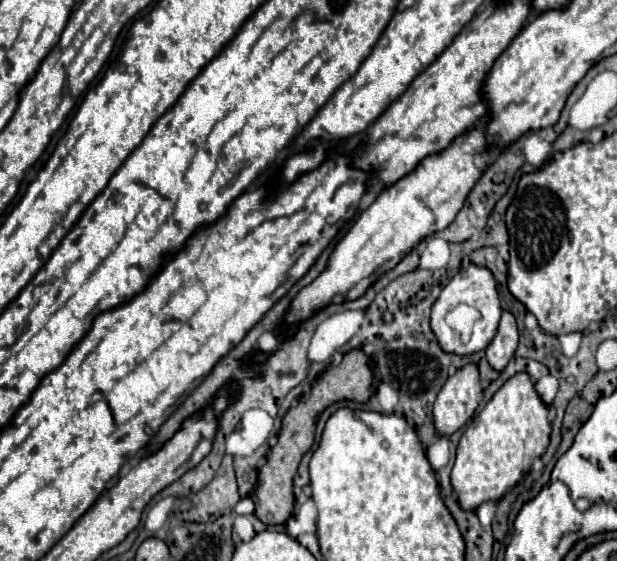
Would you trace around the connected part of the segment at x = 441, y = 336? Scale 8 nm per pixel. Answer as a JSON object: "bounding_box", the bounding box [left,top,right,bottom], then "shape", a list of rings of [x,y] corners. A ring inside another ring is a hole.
{"bounding_box":[431,264,501,356],"shape":[[[465,264],[453,278],[451,282],[441,290],[439,298],[435,300],[433,308],[431,308],[431,330],[439,342],[439,346],[443,348],[443,352],[447,354],[459,354],[459,356],[465,356],[465,354],[473,354],[473,352],[479,352],[479,350],[485,350],[493,336],[497,334],[497,326],[499,326],[499,318],[501,318],[501,302],[499,302],[499,294],[497,294],[497,284],[493,280],[493,274],[487,270],[487,268],[481,268],[477,264]],[[457,304],[469,304],[473,308],[477,308],[481,312],[481,320],[475,322],[475,328],[473,328],[473,336],[467,344],[463,344],[459,340],[459,334],[455,330],[451,330],[447,324],[445,324],[445,314],[449,310],[453,310]]]}

